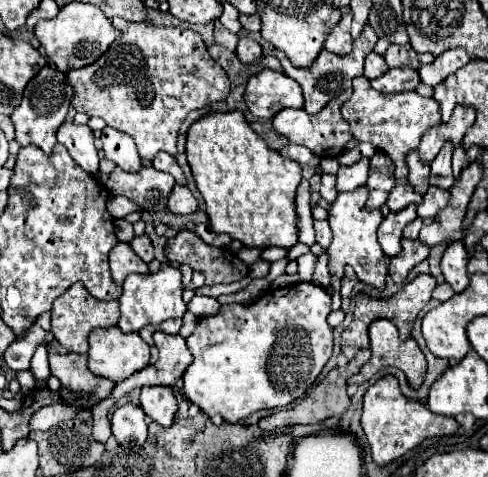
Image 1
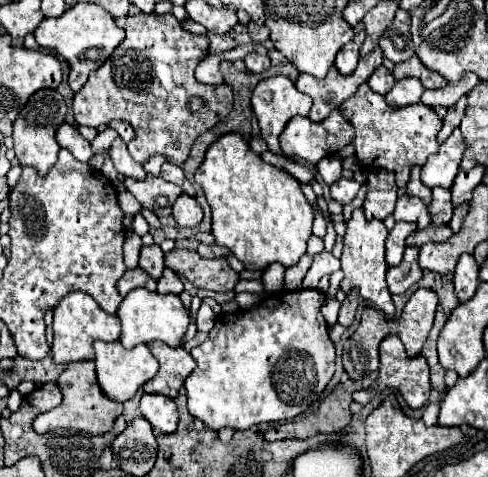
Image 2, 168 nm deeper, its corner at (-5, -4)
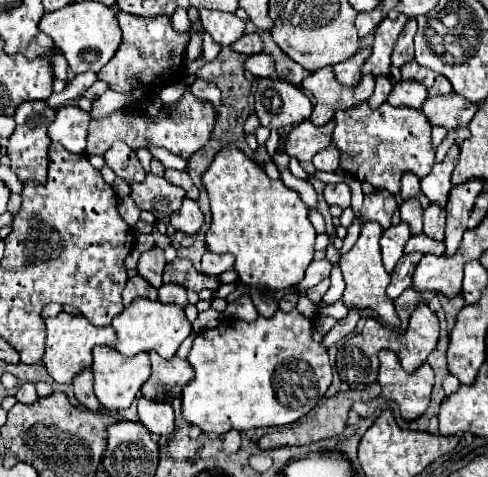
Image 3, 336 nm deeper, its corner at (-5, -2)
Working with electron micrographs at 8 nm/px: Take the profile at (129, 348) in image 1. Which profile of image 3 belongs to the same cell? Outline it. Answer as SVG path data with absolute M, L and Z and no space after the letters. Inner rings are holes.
M95 346L93 348L93 366L91 366L91 370L95 374L97 400L101 402L101 406L105 410L117 412L117 410L125 410L125 408L131 406L137 392L141 390L141 386L147 382L147 378L151 374L151 364L149 364L149 354L145 354L145 352L141 352L133 358L127 358L127 356L119 354L115 348Z

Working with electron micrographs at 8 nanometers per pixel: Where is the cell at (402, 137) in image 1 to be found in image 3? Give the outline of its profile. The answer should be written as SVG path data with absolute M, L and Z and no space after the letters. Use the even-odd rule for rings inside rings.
M365 102L357 108L339 110L333 120L335 130L331 134L331 146L341 152L341 170L359 182L371 182L379 190L397 194L401 186L399 180L405 172L423 178L435 164L429 120L417 108L393 108L383 104L381 108L371 110Z

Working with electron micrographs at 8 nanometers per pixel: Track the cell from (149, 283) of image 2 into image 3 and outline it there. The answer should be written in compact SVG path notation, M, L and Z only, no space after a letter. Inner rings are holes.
M133 276L127 280L125 290L123 290L123 304L129 306L135 298L149 298L149 300L157 300L157 290L153 286L149 286L149 282L145 282L145 278L141 276Z

